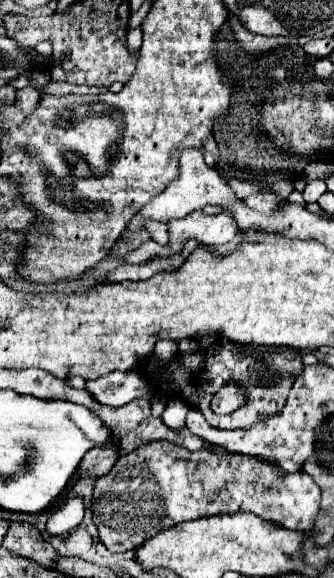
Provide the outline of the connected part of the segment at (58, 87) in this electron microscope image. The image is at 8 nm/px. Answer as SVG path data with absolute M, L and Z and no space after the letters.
M51 82L46 87L41 90L41 93L53 95L53 96L63 96L68 94L92 94L99 95L108 91L106 87L95 87L95 86L84 86L84 85L74 85L65 82Z

